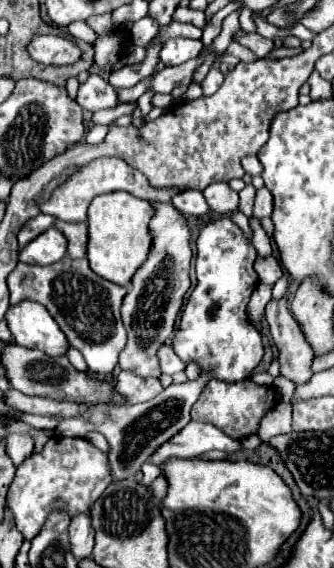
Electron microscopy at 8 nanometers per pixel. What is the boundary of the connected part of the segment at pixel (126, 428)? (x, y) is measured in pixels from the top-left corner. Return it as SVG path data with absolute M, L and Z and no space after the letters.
M202 373L196 381L172 383L148 403L138 403L138 405L128 405L128 407L102 403L102 405L90 407L88 411L84 411L84 419L60 421L55 429L56 435L85 437L85 432L100 431L112 447L112 451L108 453L108 459L110 459L114 479L130 479L136 475L136 471L140 471L142 463L146 463L150 455L164 441L168 441L172 435L176 435L180 429L184 429L192 421L190 409L210 379L212 379L212 373Z

